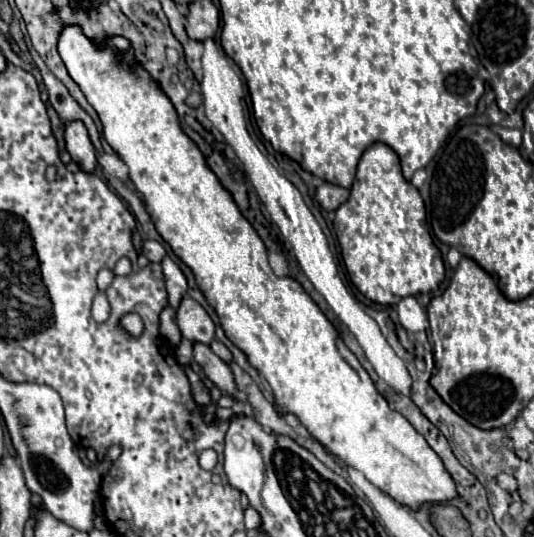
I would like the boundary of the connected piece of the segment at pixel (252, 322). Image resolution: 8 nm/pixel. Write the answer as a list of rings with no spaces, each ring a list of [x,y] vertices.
[[[65,27],[63,33],[61,33],[61,37],[59,37],[59,55],[61,55],[61,59],[63,59],[63,63],[65,63],[67,71],[69,71],[69,75],[73,77],[73,81],[79,83],[79,87],[81,87],[81,91],[85,93],[87,101],[89,101],[89,103],[95,107],[95,111],[99,113],[99,117],[101,117],[101,121],[103,121],[103,135],[105,135],[107,143],[117,151],[117,155],[127,163],[131,183],[133,183],[139,191],[143,191],[143,195],[145,195],[145,207],[147,207],[147,211],[151,213],[157,231],[159,231],[161,237],[171,245],[171,249],[175,251],[175,255],[177,255],[185,265],[191,267],[191,271],[195,273],[195,279],[197,279],[199,289],[205,293],[209,305],[217,311],[217,315],[219,315],[219,319],[221,319],[221,325],[223,325],[227,337],[229,337],[229,339],[231,339],[231,341],[233,341],[233,343],[247,355],[249,363],[251,363],[257,371],[263,373],[263,377],[267,379],[267,383],[271,385],[271,389],[273,389],[273,393],[275,393],[275,401],[277,401],[279,405],[283,405],[289,413],[297,415],[299,421],[313,433],[313,437],[315,437],[315,439],[317,439],[329,453],[337,455],[343,463],[347,463],[347,465],[355,467],[357,471],[361,471],[361,473],[363,473],[375,487],[379,487],[383,493],[391,495],[395,501],[399,501],[399,503],[403,503],[403,505],[409,505],[409,507],[419,507],[421,503],[443,503],[443,501],[453,499],[453,497],[457,495],[457,491],[455,491],[455,483],[453,483],[451,475],[445,471],[445,467],[443,467],[441,459],[437,457],[437,453],[427,445],[427,441],[413,429],[413,425],[411,425],[401,413],[393,411],[393,409],[387,405],[387,401],[385,401],[383,395],[375,389],[375,385],[373,385],[371,377],[367,375],[367,371],[363,369],[363,365],[361,365],[361,363],[357,361],[357,357],[347,349],[347,345],[341,341],[341,337],[339,337],[339,333],[335,331],[335,327],[327,321],[327,317],[319,311],[319,307],[317,307],[317,305],[313,303],[313,299],[303,291],[303,287],[301,287],[295,279],[291,279],[291,277],[277,277],[277,275],[273,273],[273,269],[269,267],[269,261],[267,261],[267,251],[265,251],[263,241],[259,239],[259,235],[255,233],[255,229],[251,227],[251,223],[239,213],[237,205],[233,203],[231,195],[221,187],[221,183],[219,183],[219,179],[215,177],[215,173],[205,165],[205,159],[203,159],[201,151],[197,149],[197,145],[195,145],[195,143],[181,131],[179,121],[177,121],[177,113],[175,113],[171,101],[159,91],[159,87],[153,83],[153,79],[151,79],[143,69],[133,69],[133,67],[131,67],[133,53],[131,53],[129,41],[123,39],[123,37],[113,37],[113,39],[109,41],[109,45],[111,45],[111,47],[119,47],[119,49],[125,51],[125,61],[123,61],[123,63],[117,63],[117,61],[115,61],[111,49],[105,49],[105,51],[97,49],[97,47],[95,47],[95,45],[81,33],[79,27]]]

